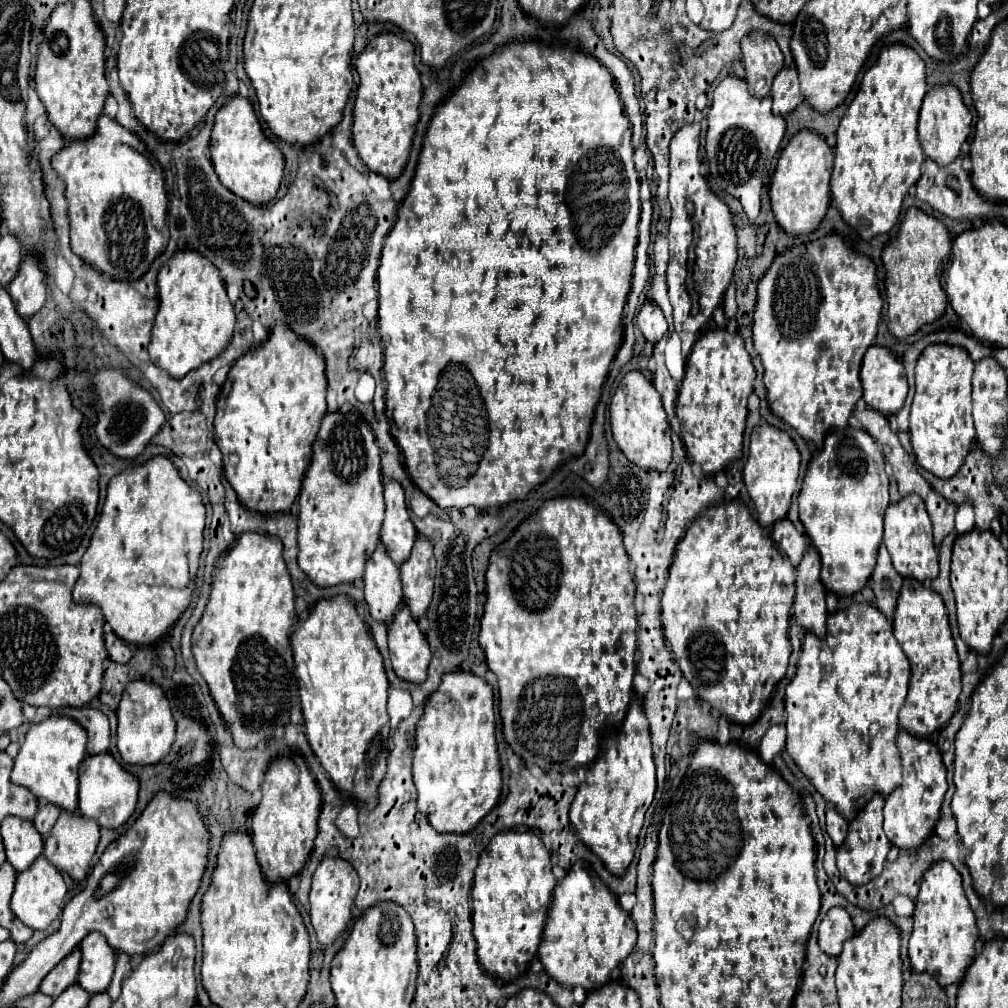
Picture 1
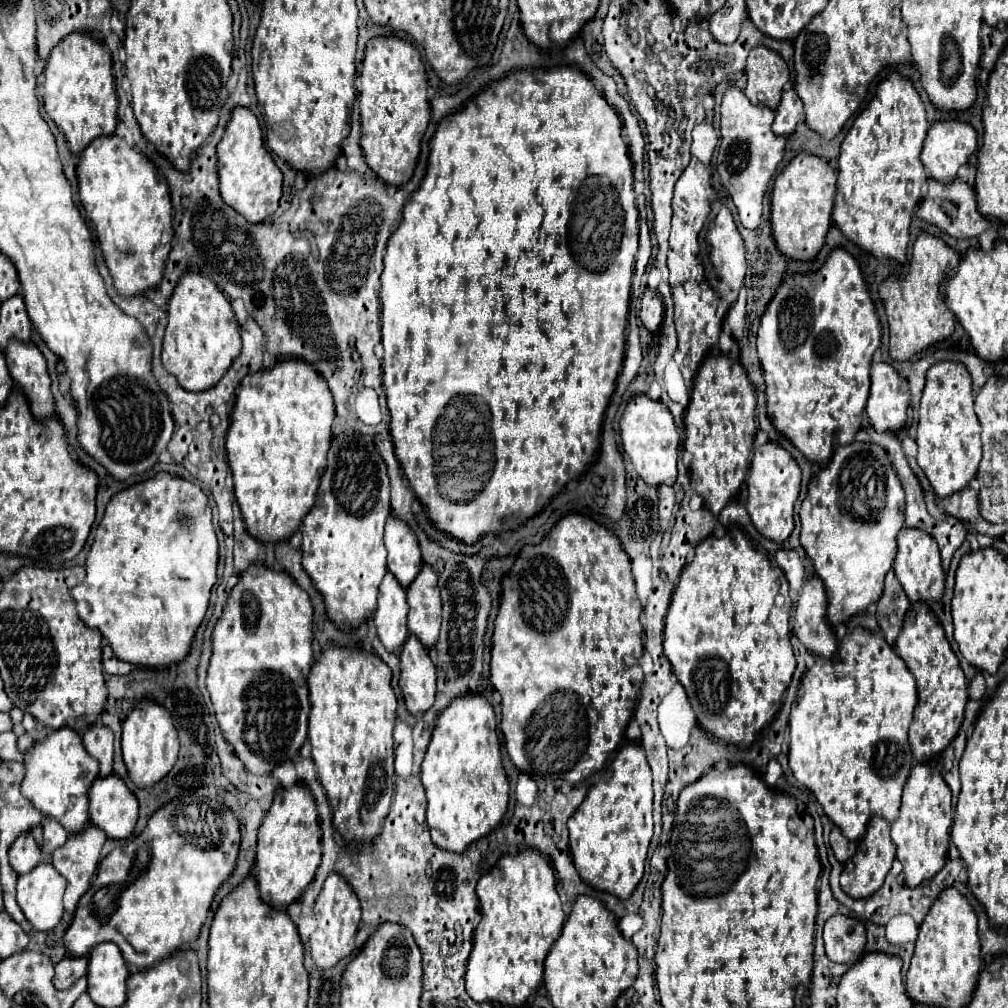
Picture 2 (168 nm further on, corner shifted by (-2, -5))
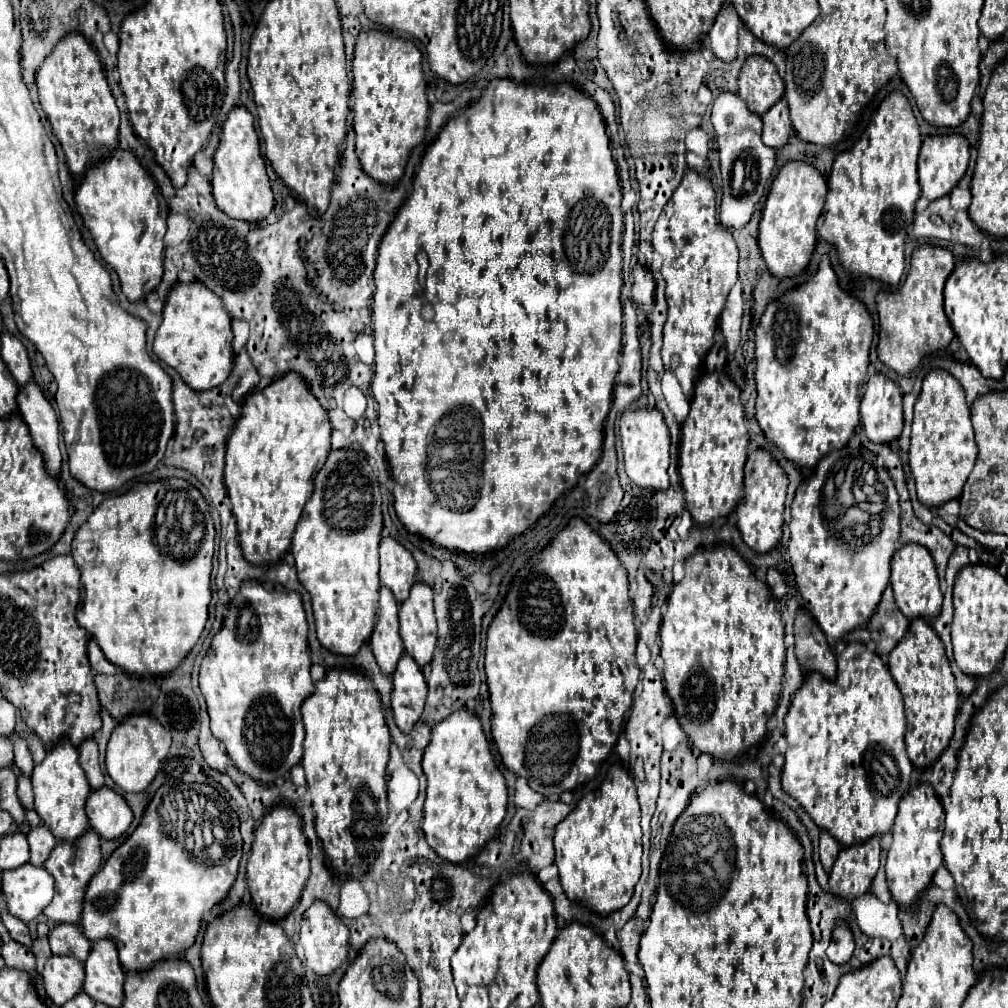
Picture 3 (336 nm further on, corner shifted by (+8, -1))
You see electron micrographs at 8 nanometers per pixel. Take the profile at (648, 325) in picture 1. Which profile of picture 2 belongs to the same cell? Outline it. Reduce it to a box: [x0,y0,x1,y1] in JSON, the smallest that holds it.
[641,288,663,332]

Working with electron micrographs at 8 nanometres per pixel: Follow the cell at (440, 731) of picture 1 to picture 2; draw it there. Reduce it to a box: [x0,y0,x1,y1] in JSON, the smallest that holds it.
[421,694,509,852]

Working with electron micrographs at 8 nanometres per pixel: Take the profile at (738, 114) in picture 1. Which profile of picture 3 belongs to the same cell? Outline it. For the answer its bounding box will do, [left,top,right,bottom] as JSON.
[711,92,775,228]

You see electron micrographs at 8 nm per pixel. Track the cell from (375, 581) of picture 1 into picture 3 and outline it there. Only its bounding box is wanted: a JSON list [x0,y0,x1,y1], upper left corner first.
[369,586,403,674]

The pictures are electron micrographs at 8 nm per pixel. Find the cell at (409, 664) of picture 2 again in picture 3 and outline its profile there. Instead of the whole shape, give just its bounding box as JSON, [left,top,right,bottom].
[391,652,427,732]

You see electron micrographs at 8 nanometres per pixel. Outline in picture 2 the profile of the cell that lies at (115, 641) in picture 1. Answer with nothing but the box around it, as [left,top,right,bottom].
[103,644,131,674]

